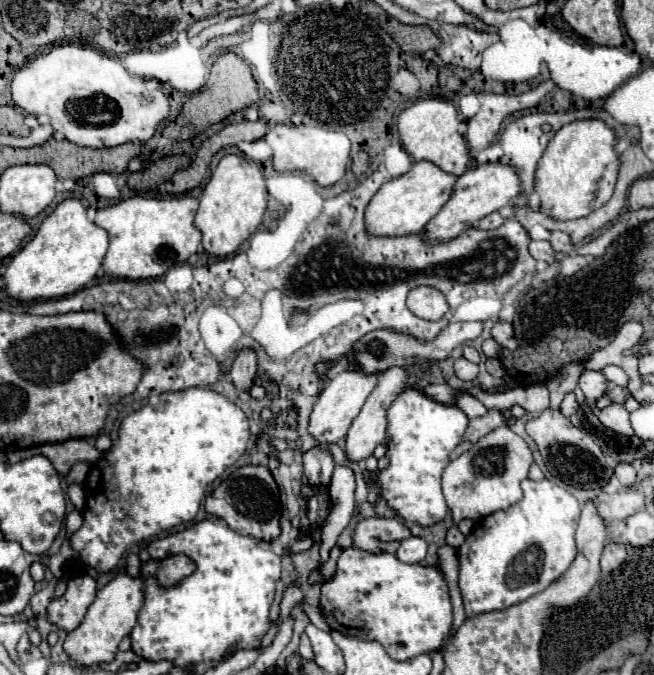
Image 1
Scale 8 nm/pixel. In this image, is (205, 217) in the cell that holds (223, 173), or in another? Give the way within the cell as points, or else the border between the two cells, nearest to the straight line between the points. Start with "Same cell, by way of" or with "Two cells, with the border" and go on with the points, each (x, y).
Same cell, by way of (209, 209)

